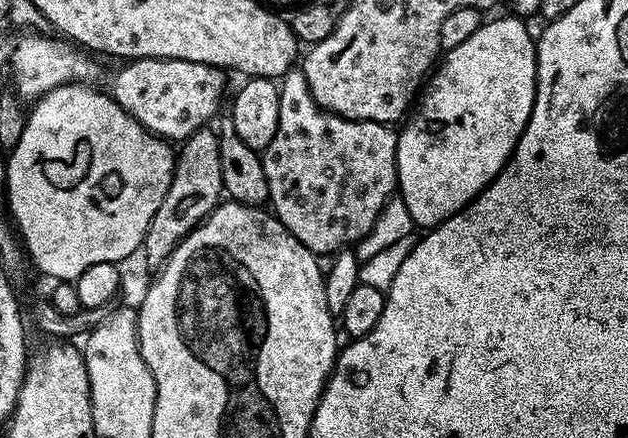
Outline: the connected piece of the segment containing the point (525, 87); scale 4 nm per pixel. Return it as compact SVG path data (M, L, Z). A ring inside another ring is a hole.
M517 16L508 17L497 18L494 22L482 21L475 36L463 40L459 48L444 55L445 63L443 58L428 79L427 89L420 95L421 107L417 115L415 110L400 127L402 130L397 134L396 189L403 204L407 204L411 211L414 227L438 226L482 194L504 170L529 122L537 95L537 47L534 35L529 35L528 28L521 23L524 21Z

